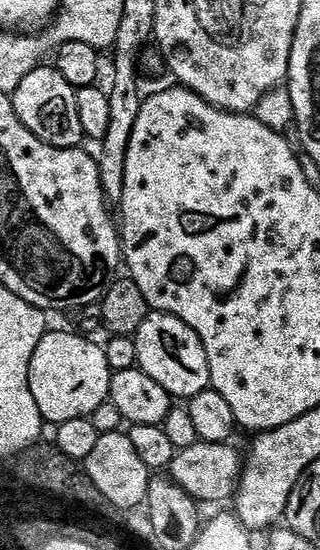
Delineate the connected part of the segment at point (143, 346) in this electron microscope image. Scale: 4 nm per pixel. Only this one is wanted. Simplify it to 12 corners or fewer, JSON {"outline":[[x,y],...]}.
{"outline":[[150,312],[137,365],[174,399],[210,388],[207,351],[177,317]]}

